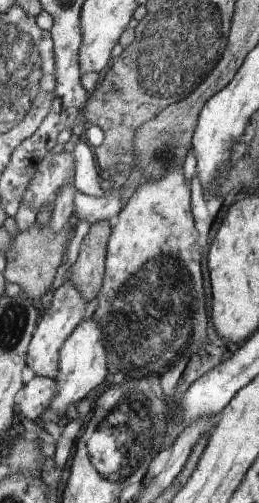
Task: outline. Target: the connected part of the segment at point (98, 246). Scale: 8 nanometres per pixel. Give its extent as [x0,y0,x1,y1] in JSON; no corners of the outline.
[71,220,112,301]

